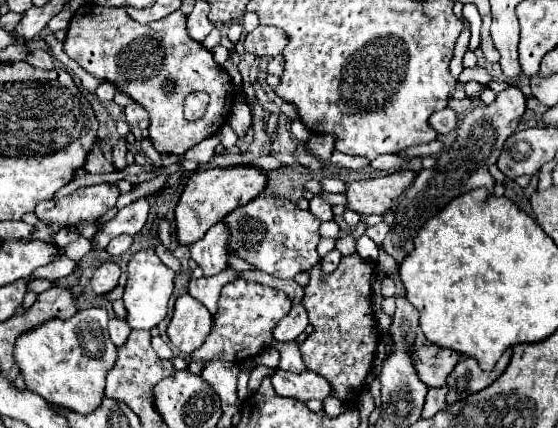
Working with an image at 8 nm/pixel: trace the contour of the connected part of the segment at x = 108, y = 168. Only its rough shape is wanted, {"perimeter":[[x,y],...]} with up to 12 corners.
{"perimeter":[[94,142],[86,156],[84,168],[90,174],[114,172],[108,162]]}

